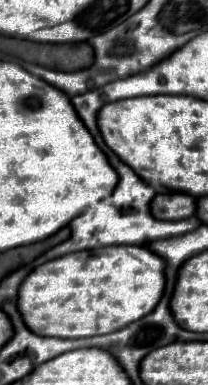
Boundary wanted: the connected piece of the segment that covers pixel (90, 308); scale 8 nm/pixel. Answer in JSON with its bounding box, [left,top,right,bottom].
[18,245,166,337]

